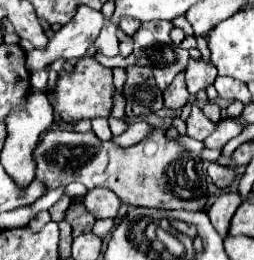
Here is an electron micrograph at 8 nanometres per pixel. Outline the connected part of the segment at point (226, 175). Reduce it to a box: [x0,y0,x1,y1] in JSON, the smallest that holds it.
[208,163,236,187]

